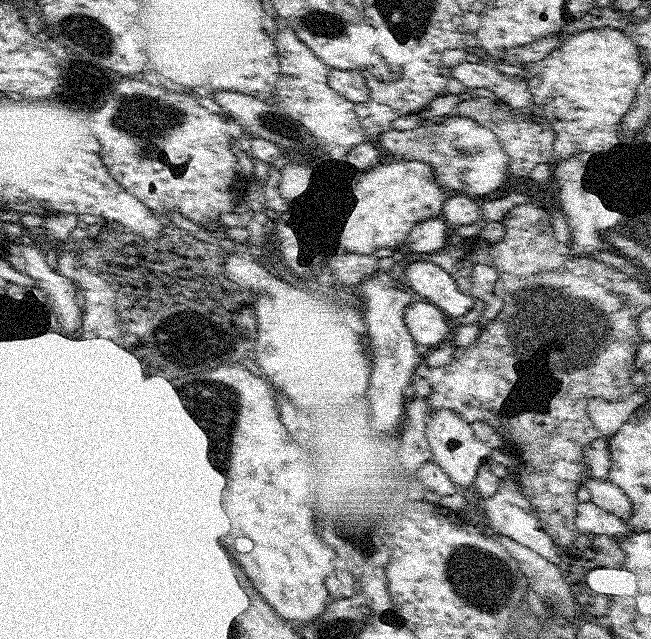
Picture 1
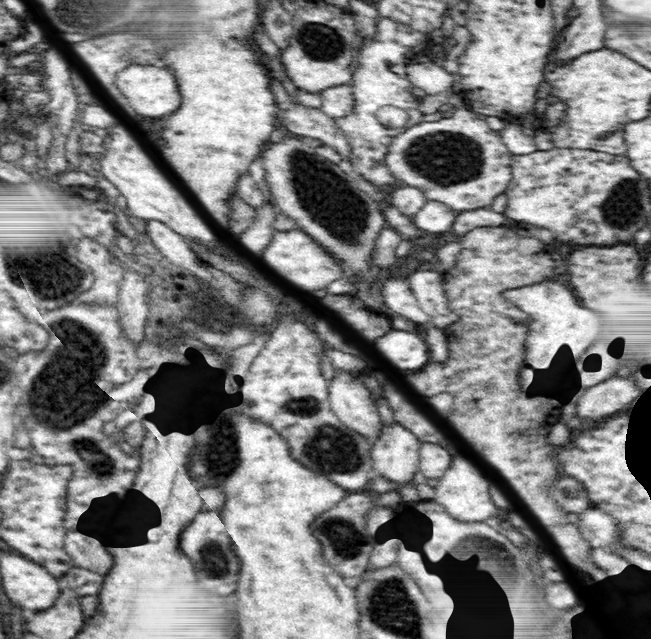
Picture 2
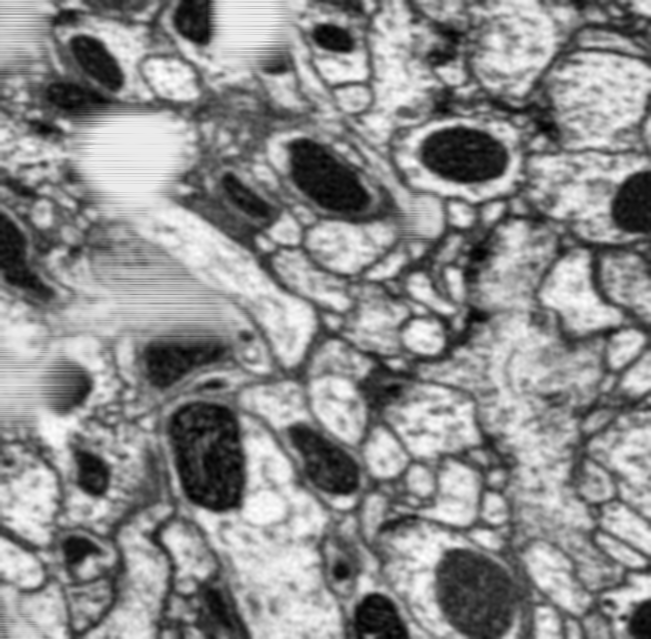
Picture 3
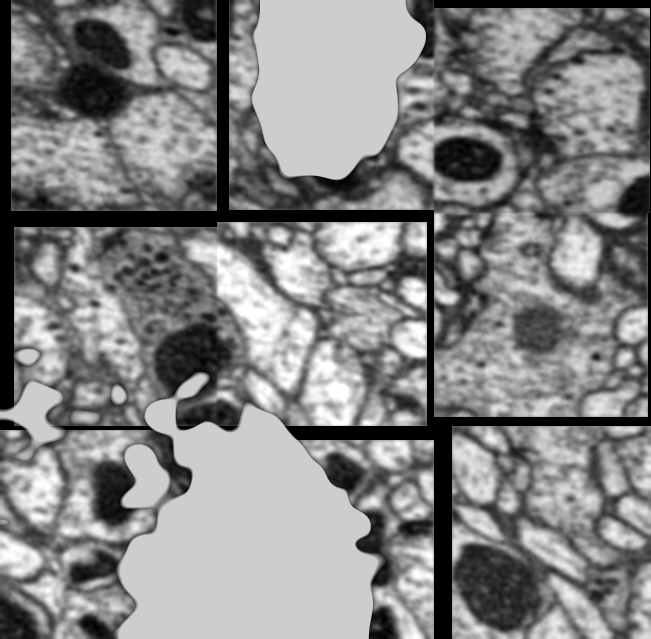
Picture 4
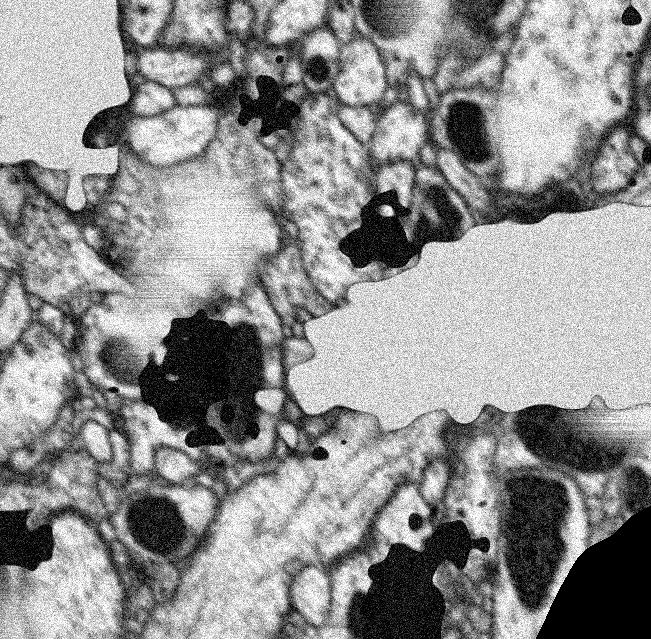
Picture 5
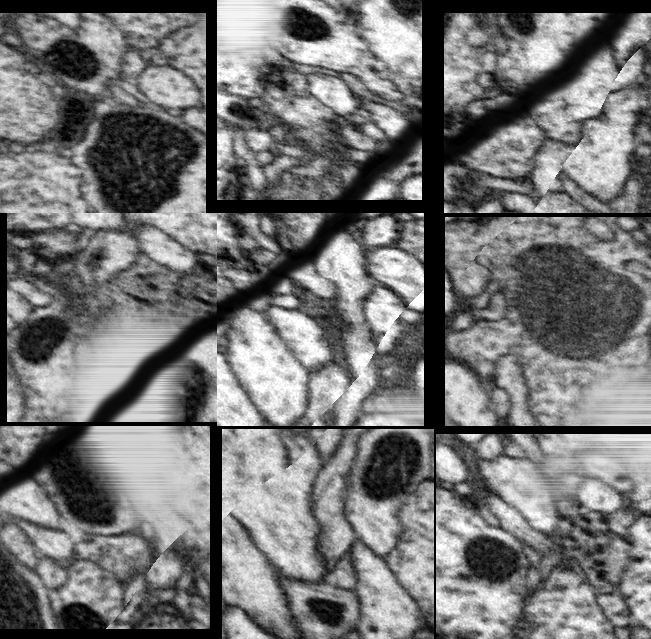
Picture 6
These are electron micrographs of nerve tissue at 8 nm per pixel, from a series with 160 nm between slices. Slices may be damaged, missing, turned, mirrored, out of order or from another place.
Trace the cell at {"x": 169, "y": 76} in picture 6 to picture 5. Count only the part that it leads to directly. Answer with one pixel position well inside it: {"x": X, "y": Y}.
{"x": 309, "y": 588}

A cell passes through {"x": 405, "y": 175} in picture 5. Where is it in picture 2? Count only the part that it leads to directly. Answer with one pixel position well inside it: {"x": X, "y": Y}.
{"x": 351, "y": 402}

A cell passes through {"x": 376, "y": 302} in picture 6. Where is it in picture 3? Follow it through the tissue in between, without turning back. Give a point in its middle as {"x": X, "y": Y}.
{"x": 426, "y": 337}

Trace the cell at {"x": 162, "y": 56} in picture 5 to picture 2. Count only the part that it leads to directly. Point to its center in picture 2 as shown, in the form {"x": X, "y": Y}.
{"x": 618, "y": 394}

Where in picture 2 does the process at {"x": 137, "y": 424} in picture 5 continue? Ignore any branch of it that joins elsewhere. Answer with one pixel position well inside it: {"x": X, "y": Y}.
{"x": 381, "y": 79}

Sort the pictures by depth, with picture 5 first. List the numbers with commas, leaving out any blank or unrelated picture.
5, 2, 3, 4, 1, 6

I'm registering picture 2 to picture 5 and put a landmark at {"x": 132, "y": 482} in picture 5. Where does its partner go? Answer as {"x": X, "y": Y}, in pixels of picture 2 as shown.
{"x": 363, "y": 68}

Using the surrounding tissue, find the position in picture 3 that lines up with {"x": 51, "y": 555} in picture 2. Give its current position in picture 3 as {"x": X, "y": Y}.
{"x": 39, "y": 550}

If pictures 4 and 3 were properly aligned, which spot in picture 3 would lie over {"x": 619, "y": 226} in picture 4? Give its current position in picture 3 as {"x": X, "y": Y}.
{"x": 623, "y": 235}

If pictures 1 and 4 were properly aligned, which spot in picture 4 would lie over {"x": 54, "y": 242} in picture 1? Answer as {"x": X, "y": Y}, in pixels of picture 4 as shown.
{"x": 67, "y": 256}

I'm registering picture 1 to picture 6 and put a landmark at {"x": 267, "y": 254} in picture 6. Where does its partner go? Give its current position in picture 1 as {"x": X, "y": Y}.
{"x": 273, "y": 224}

